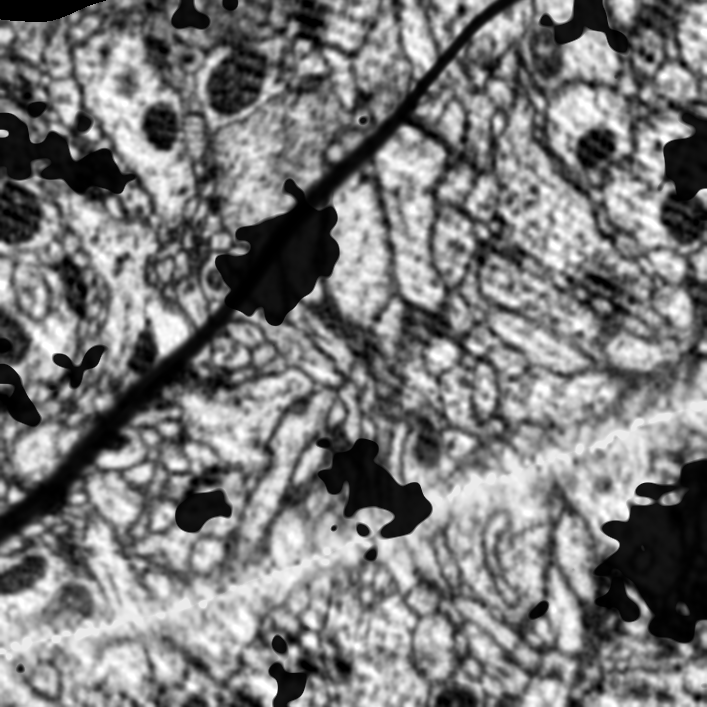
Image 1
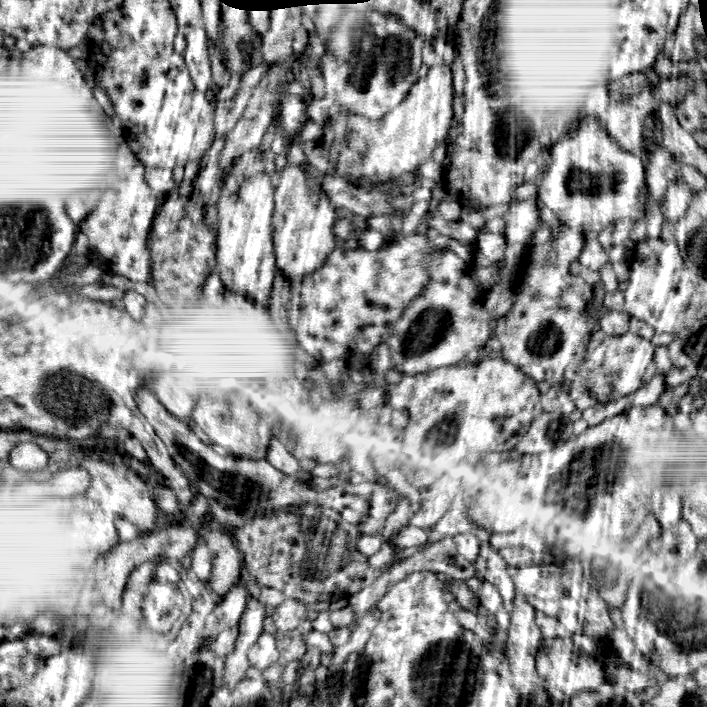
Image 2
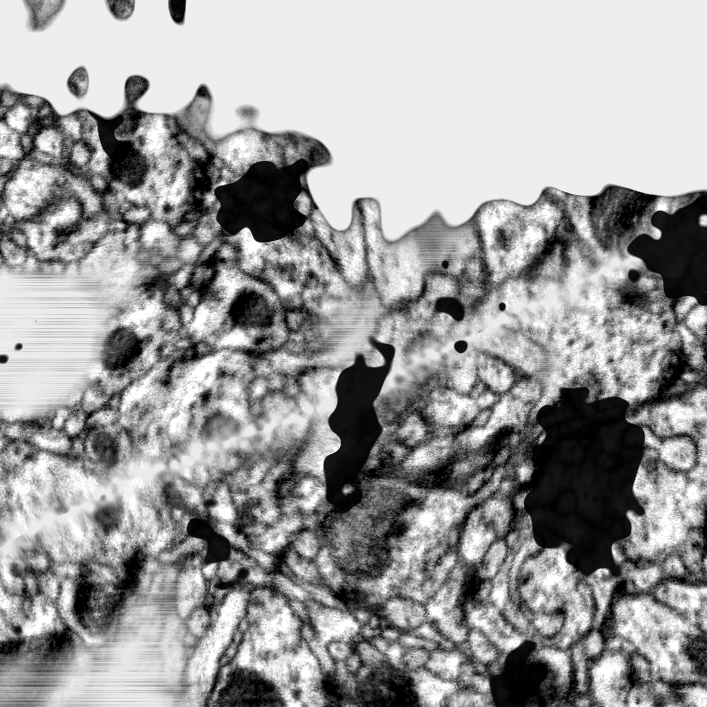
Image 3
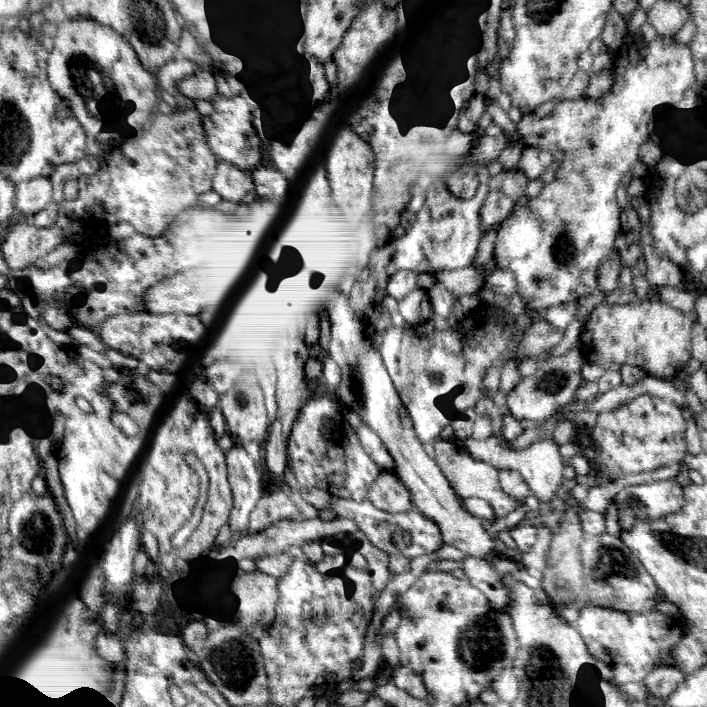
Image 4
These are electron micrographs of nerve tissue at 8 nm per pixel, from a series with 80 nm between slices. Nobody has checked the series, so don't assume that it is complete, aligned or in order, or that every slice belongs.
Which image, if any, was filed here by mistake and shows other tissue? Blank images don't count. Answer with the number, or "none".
none

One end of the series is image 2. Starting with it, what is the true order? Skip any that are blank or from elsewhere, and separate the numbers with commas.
2, 3, 4, 1

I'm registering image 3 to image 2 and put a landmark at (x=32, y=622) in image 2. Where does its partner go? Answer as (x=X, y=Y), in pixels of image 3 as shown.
(x=669, y=568)

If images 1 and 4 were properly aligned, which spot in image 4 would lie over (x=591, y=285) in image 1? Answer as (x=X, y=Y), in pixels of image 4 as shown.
(x=112, y=230)

